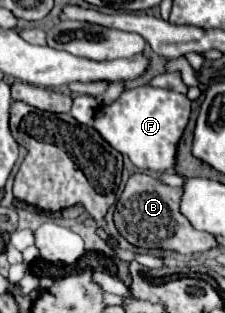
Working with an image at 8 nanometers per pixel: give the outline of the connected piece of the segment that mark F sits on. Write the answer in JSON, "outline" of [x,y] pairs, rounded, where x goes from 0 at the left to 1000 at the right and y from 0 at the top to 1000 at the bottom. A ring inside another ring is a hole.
{"outline":[[[613,275],[551,288],[516,326],[436,345],[418,409],[516,473],[569,498],[604,537],[738,550],[782,530],[782,473],[844,377],[844,319],[818,300],[729,281]]]}

